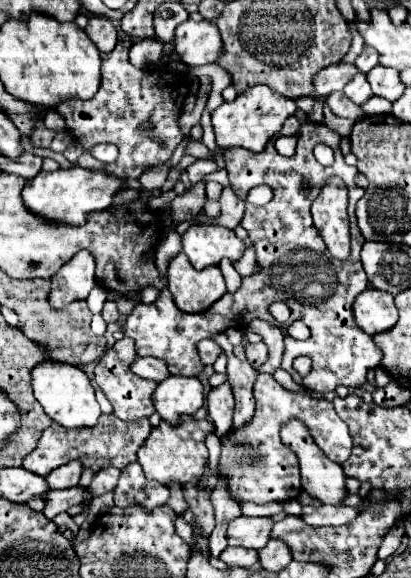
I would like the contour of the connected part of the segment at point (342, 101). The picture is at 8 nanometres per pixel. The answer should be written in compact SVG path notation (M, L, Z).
M332 92L328 98L326 98L326 104L330 106L330 110L340 116L340 118L350 118L350 120L360 120L364 116L362 108L354 102L350 102L344 92Z

